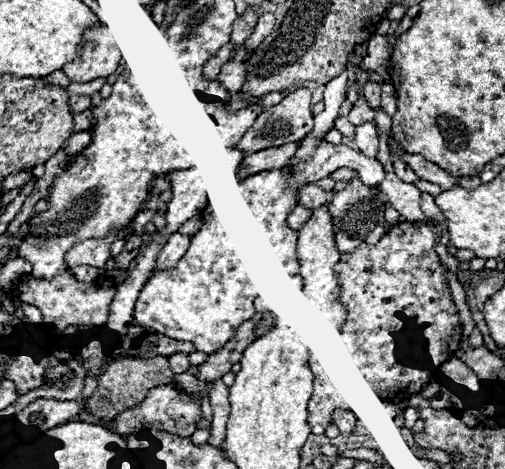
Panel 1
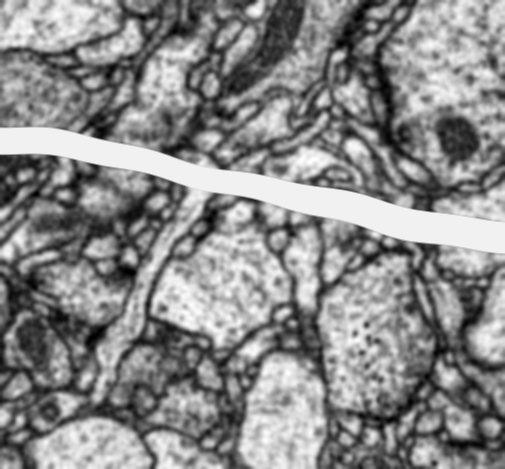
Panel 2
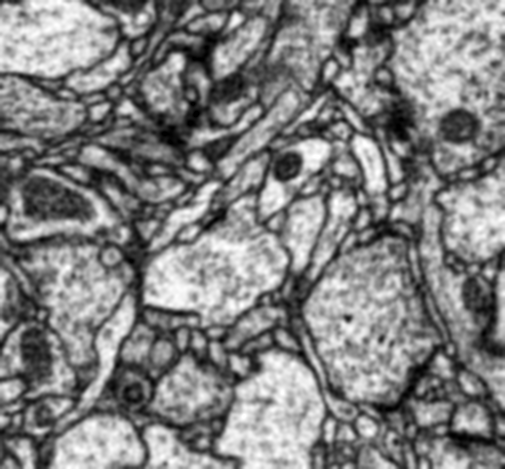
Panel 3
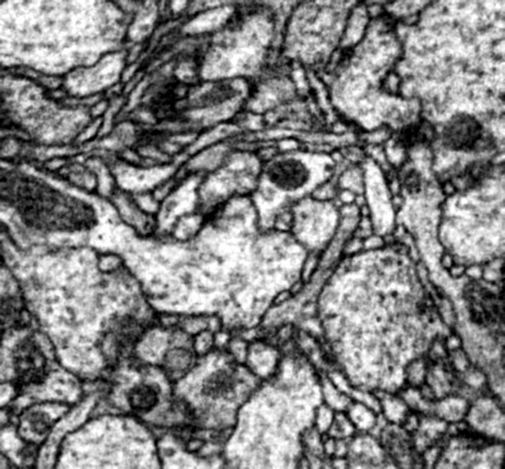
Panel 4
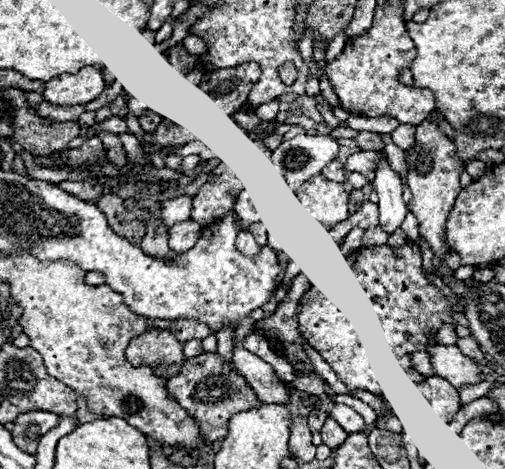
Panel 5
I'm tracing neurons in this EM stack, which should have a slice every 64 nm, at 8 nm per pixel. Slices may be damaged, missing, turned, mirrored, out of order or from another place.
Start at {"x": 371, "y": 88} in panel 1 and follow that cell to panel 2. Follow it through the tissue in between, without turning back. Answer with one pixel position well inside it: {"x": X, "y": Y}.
{"x": 355, "y": 98}

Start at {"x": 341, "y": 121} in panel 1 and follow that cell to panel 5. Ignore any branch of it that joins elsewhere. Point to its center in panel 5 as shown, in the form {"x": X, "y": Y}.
{"x": 367, "y": 140}

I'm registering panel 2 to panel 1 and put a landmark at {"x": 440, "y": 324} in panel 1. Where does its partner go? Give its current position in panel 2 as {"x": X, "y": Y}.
{"x": 416, "y": 348}

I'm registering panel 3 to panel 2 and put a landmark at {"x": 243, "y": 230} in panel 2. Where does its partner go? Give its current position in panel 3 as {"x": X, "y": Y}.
{"x": 248, "y": 217}

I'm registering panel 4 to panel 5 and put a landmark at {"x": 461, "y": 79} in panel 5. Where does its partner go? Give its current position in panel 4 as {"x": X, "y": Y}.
{"x": 453, "y": 80}

